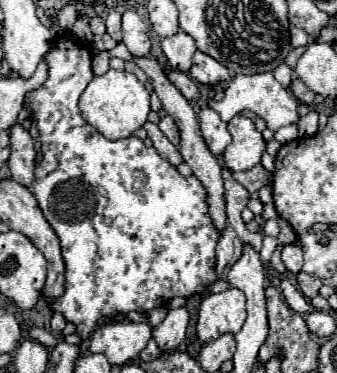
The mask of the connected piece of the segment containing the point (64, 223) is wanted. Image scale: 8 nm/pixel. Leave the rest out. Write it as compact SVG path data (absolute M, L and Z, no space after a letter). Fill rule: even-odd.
M63 33L61 37L57 37L53 41L53 47L45 53L45 63L47 63L47 81L35 89L29 91L25 95L23 105L31 111L33 119L37 121L37 129L39 129L39 137L41 137L41 149L43 149L43 161L37 165L35 169L35 181L31 185L33 195L39 201L39 207L45 215L45 219L49 221L49 225L55 229L59 241L61 241L61 253L65 259L65 291L61 297L57 297L53 301L53 305L49 305L51 311L59 311L63 313L65 321L73 323L77 327L77 335L81 339L91 337L93 327L99 323L101 317L105 315L115 315L115 313L129 313L129 311L139 311L139 313L149 313L155 307L167 305L173 297L181 295L181 297L191 297L195 293L203 293L215 279L215 245L217 239L221 237L219 229L213 225L211 217L209 217L209 205L207 205L207 191L203 187L203 183L197 177L183 177L169 161L165 161L163 157L159 157L159 153L153 147L145 147L145 143L137 137L127 137L127 139L119 139L119 141L109 141L105 139L99 131L95 131L91 125L87 125L87 121L81 117L79 113L79 97L85 91L85 87L89 85L89 81L93 79L93 69L91 69L91 59L93 59L93 51L91 45L81 43L77 39L73 39L69 33Z

